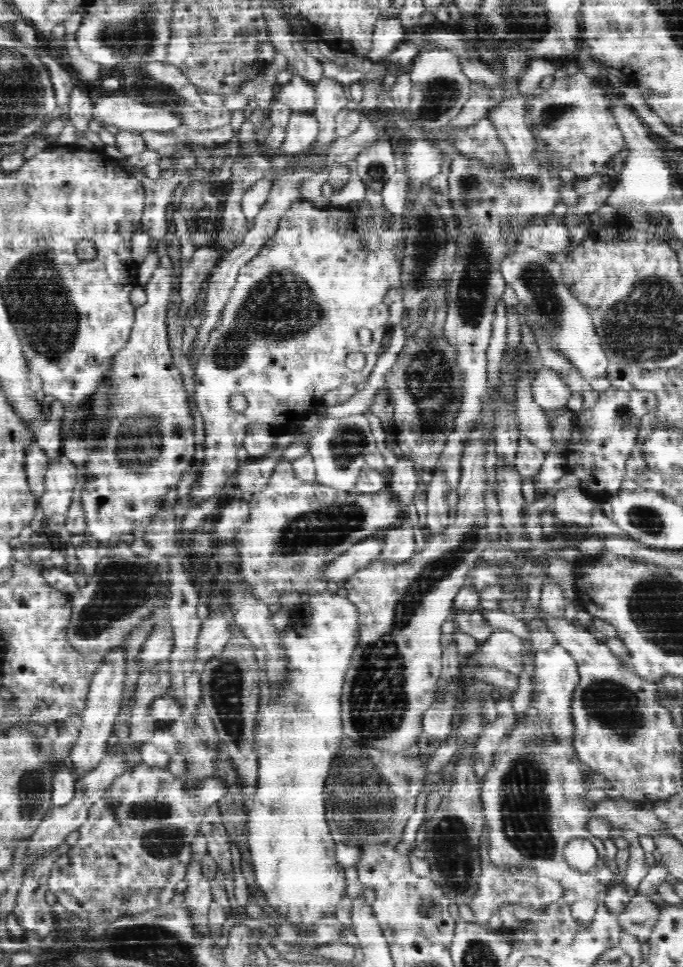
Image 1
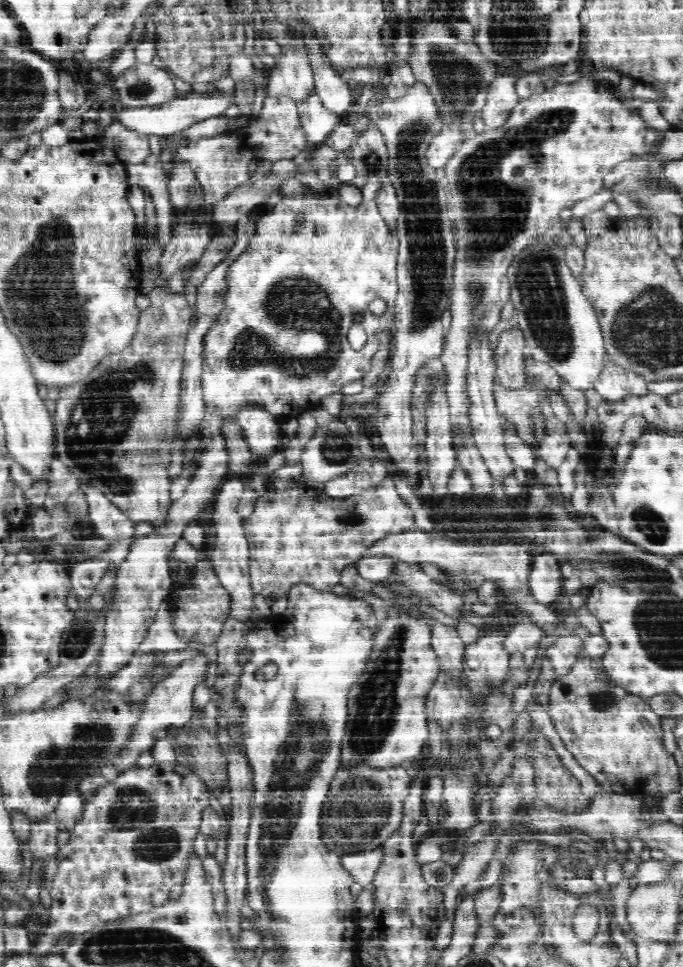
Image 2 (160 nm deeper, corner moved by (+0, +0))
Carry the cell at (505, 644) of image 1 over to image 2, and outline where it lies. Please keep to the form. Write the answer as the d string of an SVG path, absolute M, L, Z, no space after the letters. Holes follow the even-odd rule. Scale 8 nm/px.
M517 619L504 636L504 649L510 656L519 656L545 639L542 628L530 619Z

